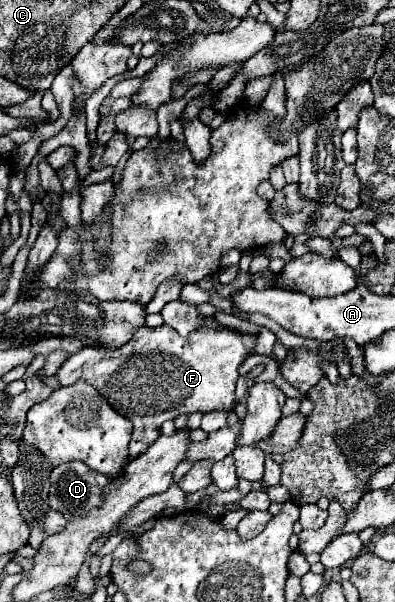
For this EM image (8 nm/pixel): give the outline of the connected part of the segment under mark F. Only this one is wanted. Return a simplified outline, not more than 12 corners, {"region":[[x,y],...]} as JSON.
{"region":[[143,326],[81,348],[87,380],[133,422],[131,462],[165,420],[233,410],[257,334]]}

